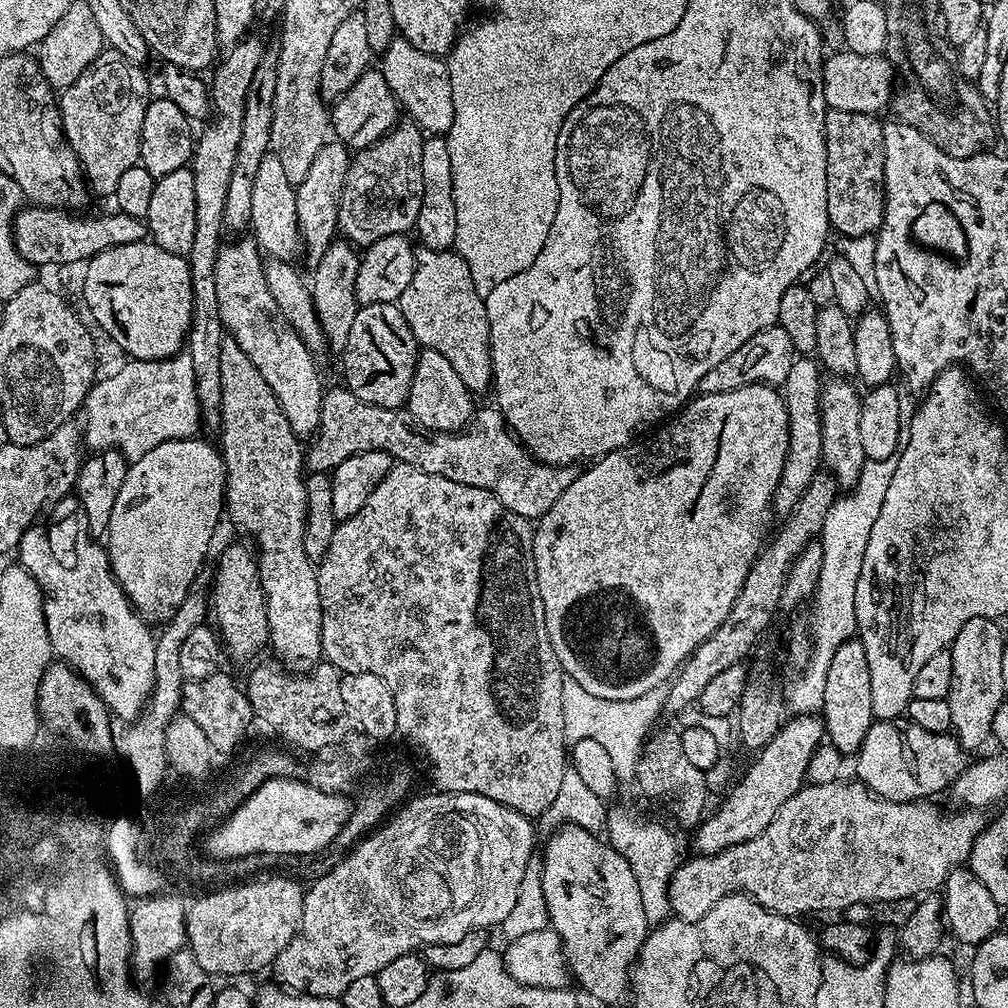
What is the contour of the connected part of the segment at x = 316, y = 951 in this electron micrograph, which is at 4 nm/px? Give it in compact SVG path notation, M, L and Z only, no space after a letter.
M439 790L433 791L433 793L433 796L420 796L417 800L409 799L387 823L377 827L371 834L365 835L347 853L349 856L345 860L338 861L325 876L320 876L312 885L307 885L302 906L302 922L298 926L294 938L290 938L286 950L282 950L282 954L276 956L274 980L277 985L293 992L307 992L309 996L339 998L346 990L346 986L350 986L350 982L355 982L357 978L375 976L382 970L382 966L386 966L386 962L394 962L394 958L405 956L407 952L416 952L429 944L458 942L458 938L466 938L466 934L492 930L492 927L495 929L502 924L514 908L518 899L518 890L521 889L522 876L534 858L532 847L536 844L536 832L532 829L533 821L529 817L523 816L521 812L510 810L482 794Z

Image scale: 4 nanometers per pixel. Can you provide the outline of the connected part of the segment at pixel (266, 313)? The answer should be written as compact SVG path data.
M246 236L232 244L221 245L218 260L215 262L219 309L229 337L238 342L238 346L246 351L246 356L258 368L258 372L262 374L262 378L265 378L270 390L274 391L274 396L278 398L282 412L286 414L287 422L290 423L290 428L297 436L306 438L306 435L313 435L319 429L325 389L316 368L313 351L302 342L270 293L265 280L264 266L265 261L259 245L251 237Z

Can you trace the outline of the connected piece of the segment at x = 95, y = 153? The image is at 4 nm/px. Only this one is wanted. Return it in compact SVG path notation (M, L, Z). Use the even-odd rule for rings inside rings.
M105 50L98 58L94 58L94 62L90 62L90 66L86 66L86 70L82 70L74 86L59 93L60 127L64 129L68 145L74 150L80 169L84 172L87 187L93 193L101 192L102 195L111 197L115 193L118 181L122 179L123 172L140 163L142 118L146 114L146 106L150 99L144 70L141 65L129 62L122 54Z

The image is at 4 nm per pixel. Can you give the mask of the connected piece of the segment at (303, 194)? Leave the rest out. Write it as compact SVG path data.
M325 142L322 150L314 157L314 166L310 166L306 178L295 185L296 221L300 227L300 239L303 251L308 251L312 262L318 262L322 254L334 243L338 236L340 223L338 210L342 202L342 190L346 186L346 170L352 161L349 148L339 142Z

